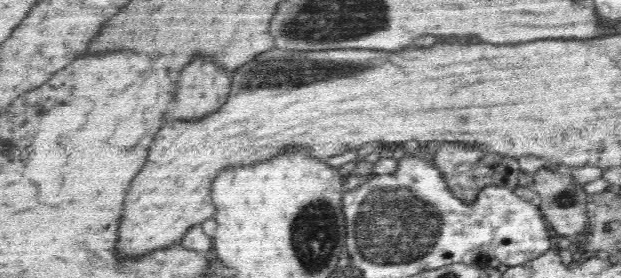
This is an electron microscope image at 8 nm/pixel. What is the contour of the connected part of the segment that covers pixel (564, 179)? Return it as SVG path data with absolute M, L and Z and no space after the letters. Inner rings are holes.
M548 166L539 169L533 176L534 183L532 188L542 199L539 205L542 215L546 219L551 232L560 238L567 237L572 241L572 247L579 245L577 235L587 229L587 202L588 195L583 192L583 186L579 185L574 179L572 169L566 167L561 173L557 173Z

